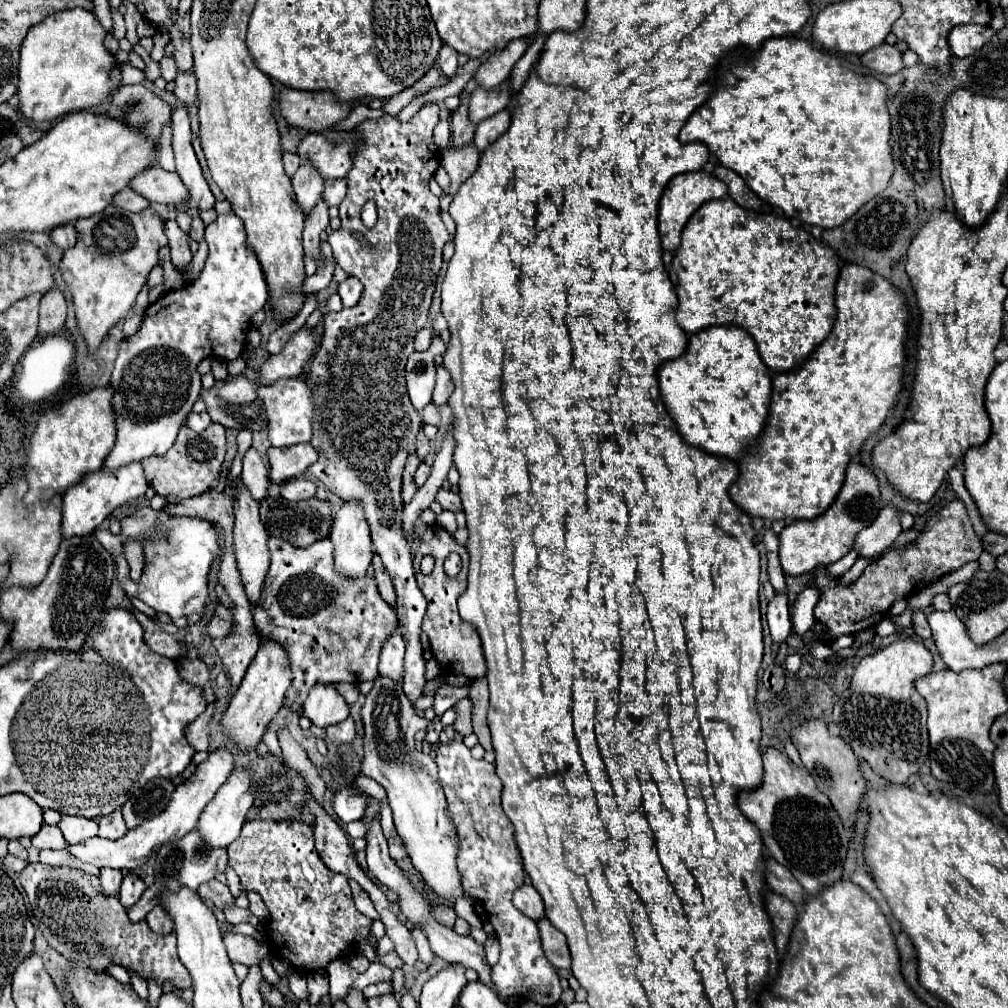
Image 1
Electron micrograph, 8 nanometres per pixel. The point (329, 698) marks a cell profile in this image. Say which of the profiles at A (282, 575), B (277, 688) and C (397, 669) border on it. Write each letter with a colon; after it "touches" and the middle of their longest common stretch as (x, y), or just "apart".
A: touches (314, 685)
B: apart
C: apart

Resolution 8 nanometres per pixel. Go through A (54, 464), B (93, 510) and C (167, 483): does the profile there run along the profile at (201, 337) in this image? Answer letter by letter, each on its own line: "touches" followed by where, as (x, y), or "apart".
A: touches (115, 421)
B: touches (121, 466)
C: touches (167, 450)

